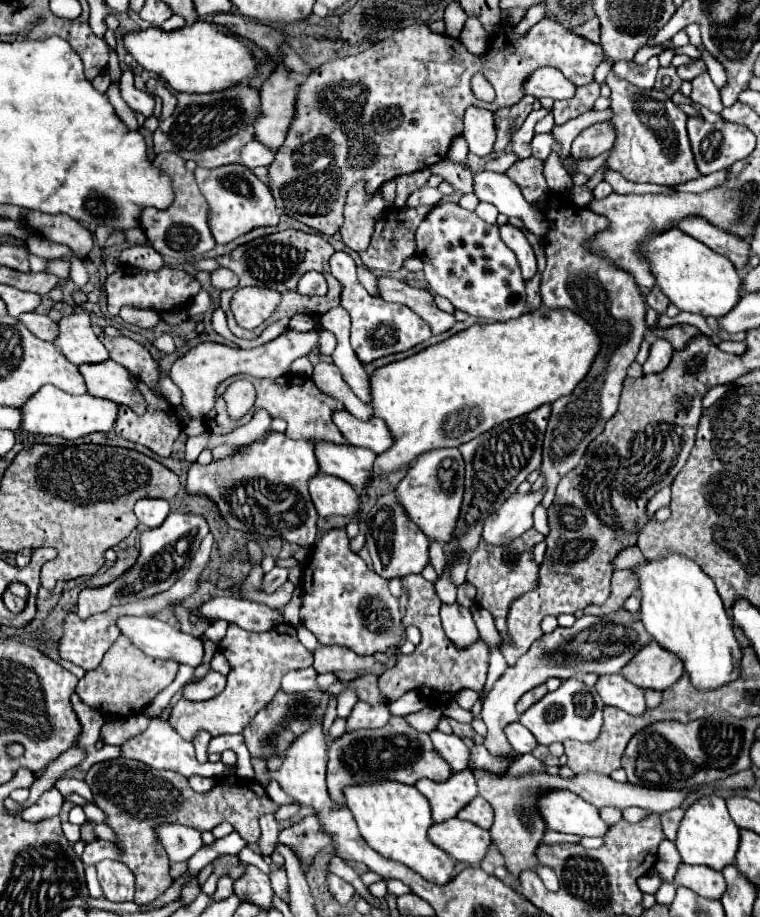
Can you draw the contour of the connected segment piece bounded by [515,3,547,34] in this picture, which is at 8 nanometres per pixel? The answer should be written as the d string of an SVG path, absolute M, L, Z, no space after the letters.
M545 3L537 4L531 7L525 17L521 20L521 22L515 27L515 32L517 34L524 34L531 28L531 26L535 25L544 17L544 12L547 9L547 5Z

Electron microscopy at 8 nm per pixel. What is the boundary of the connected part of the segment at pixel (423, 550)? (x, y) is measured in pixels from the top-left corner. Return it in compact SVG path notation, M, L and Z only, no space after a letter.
M391 490L377 498L371 512L363 518L361 528L367 538L367 550L373 558L373 568L383 578L399 578L407 574L419 574L429 562L429 538L409 518L405 508L397 500L397 492Z

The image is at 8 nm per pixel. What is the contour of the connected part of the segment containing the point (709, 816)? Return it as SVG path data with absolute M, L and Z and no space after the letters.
M711 794L695 800L681 820L681 826L677 830L675 846L687 864L705 864L713 870L723 870L723 866L735 862L735 852L739 846L739 826L731 822L731 816L727 814L725 800Z

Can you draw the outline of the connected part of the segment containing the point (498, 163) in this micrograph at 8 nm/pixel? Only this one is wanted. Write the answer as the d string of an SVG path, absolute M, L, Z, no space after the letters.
M505 152L505 154L501 154L499 158L495 158L495 160L491 160L487 166L485 166L485 170L493 170L493 172L505 172L515 160L519 160L519 156L515 154L515 152Z

